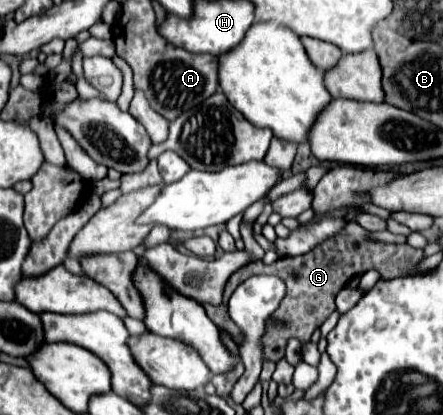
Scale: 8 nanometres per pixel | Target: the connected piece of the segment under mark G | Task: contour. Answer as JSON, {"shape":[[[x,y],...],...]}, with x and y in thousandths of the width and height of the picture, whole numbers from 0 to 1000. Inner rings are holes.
{"shape":[[[783,537],[774,557],[765,557],[756,571],[729,581],[716,590],[707,605],[670,619],[634,619],[621,634],[603,639],[594,629],[571,629],[535,648],[503,701],[503,730],[499,735],[458,735],[467,745],[467,759],[508,798],[526,807],[535,822],[540,802],[521,764],[512,759],[512,725],[521,706],[544,687],[553,672],[567,663],[625,663],[630,672],[643,677],[648,687],[648,711],[639,716],[625,754],[621,754],[621,778],[612,778],[607,802],[598,807],[598,865],[630,870],[643,855],[643,831],[652,812],[670,812],[675,822],[693,822],[702,802],[756,749],[756,716],[774,687],[783,687],[797,667],[824,658],[828,648],[851,648],[860,658],[860,672],[883,672],[883,667],[905,667],[923,663],[937,653],[937,639],[955,624],[950,600],[932,600],[923,590],[874,590],[874,586],[837,586],[824,576],[828,557],[819,557],[806,537]],[[661,653],[661,672],[657,672]]]}

